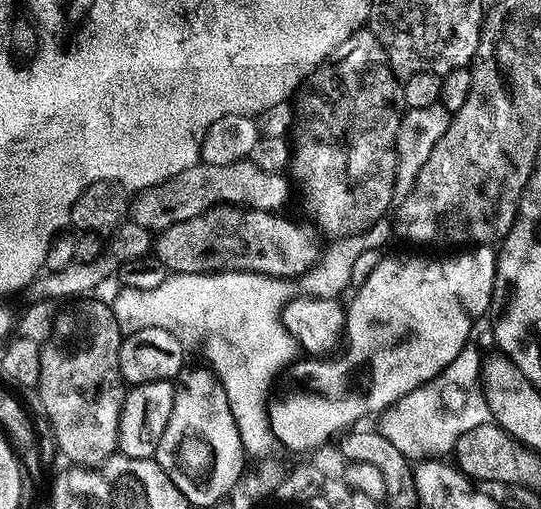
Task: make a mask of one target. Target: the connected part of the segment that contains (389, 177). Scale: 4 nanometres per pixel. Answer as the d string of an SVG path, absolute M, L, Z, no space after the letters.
M370 28L358 29L312 73L306 74L298 97L299 103L294 106L293 152L289 173L299 180L304 195L308 197L307 209L315 220L314 228L332 233L335 239L370 229L373 222L388 216L387 208L391 200L393 205L397 197L395 172L399 160L395 140L405 112L403 87L385 55L385 47L381 47Z

